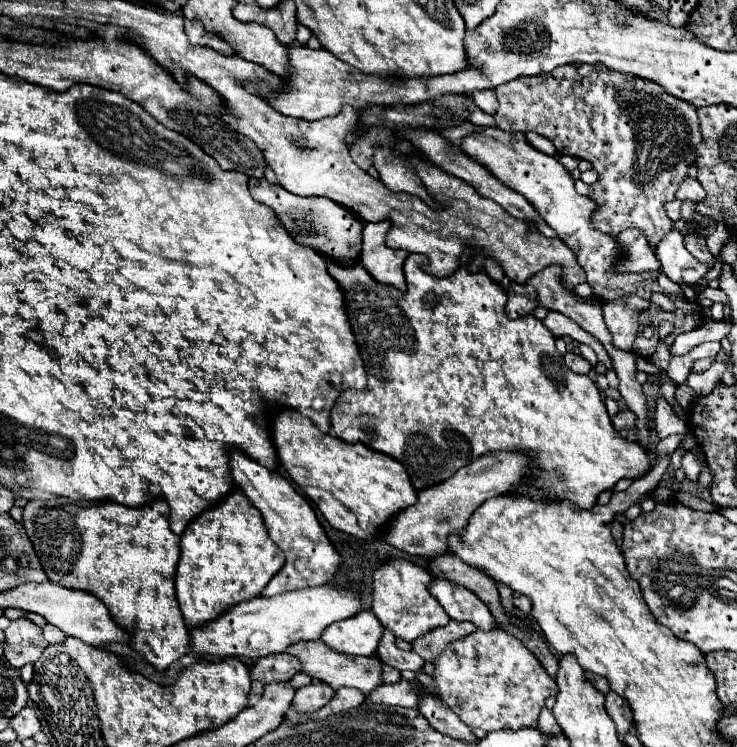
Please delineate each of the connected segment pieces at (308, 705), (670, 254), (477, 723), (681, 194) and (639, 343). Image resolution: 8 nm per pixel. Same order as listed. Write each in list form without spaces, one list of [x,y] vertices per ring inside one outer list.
[[[309,683],[305,687],[299,687],[295,691],[295,707],[303,713],[313,713],[317,709],[321,709],[323,705],[327,705],[331,701],[331,697],[335,695],[333,687],[329,687],[327,683]]]
[[[669,231],[667,237],[657,245],[655,253],[661,261],[661,271],[679,285],[693,285],[709,271],[705,263],[699,263],[691,253],[685,251],[683,235],[679,231]]]
[[[475,631],[467,635],[461,641],[451,643],[441,657],[435,661],[435,673],[433,677],[437,679],[437,693],[457,715],[463,723],[469,727],[479,727],[483,731],[497,731],[503,727],[535,727],[539,711],[545,705],[545,699],[549,695],[557,695],[557,683],[555,679],[543,669],[539,659],[511,633],[507,631]]]
[[[687,177],[687,179],[681,183],[679,191],[677,191],[677,199],[679,199],[679,201],[699,203],[699,201],[703,201],[705,197],[707,197],[707,193],[705,193],[705,189],[701,187],[701,183],[699,183],[697,179],[691,179],[691,177]]]
[[[635,339],[633,343],[633,353],[641,355],[641,357],[651,357],[655,353],[655,347],[657,347],[657,339]]]

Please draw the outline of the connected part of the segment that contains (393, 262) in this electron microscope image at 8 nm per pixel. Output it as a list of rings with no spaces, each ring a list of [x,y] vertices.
[[[391,221],[379,223],[365,223],[363,225],[363,249],[361,249],[361,263],[365,269],[381,283],[395,285],[397,289],[405,291],[405,275],[403,263],[407,259],[407,251],[391,249],[385,245],[385,237],[391,229]]]

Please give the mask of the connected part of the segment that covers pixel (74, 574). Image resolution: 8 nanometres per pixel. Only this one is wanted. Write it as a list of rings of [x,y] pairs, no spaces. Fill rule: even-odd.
[[[163,497],[143,507],[127,507],[119,503],[101,503],[93,507],[61,503],[51,507],[51,503],[43,501],[29,501],[23,507],[23,527],[49,579],[63,587],[83,589],[101,597],[113,619],[129,631],[131,647],[159,671],[167,669],[173,661],[189,651],[189,631],[173,589],[179,559],[179,537],[169,529],[167,517],[169,507]]]

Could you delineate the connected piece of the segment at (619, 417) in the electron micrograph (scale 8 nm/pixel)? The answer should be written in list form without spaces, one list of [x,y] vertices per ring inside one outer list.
[[[629,409],[619,411],[611,421],[613,421],[615,431],[621,431],[621,429],[633,429],[633,427],[635,427],[635,415],[633,415]]]

